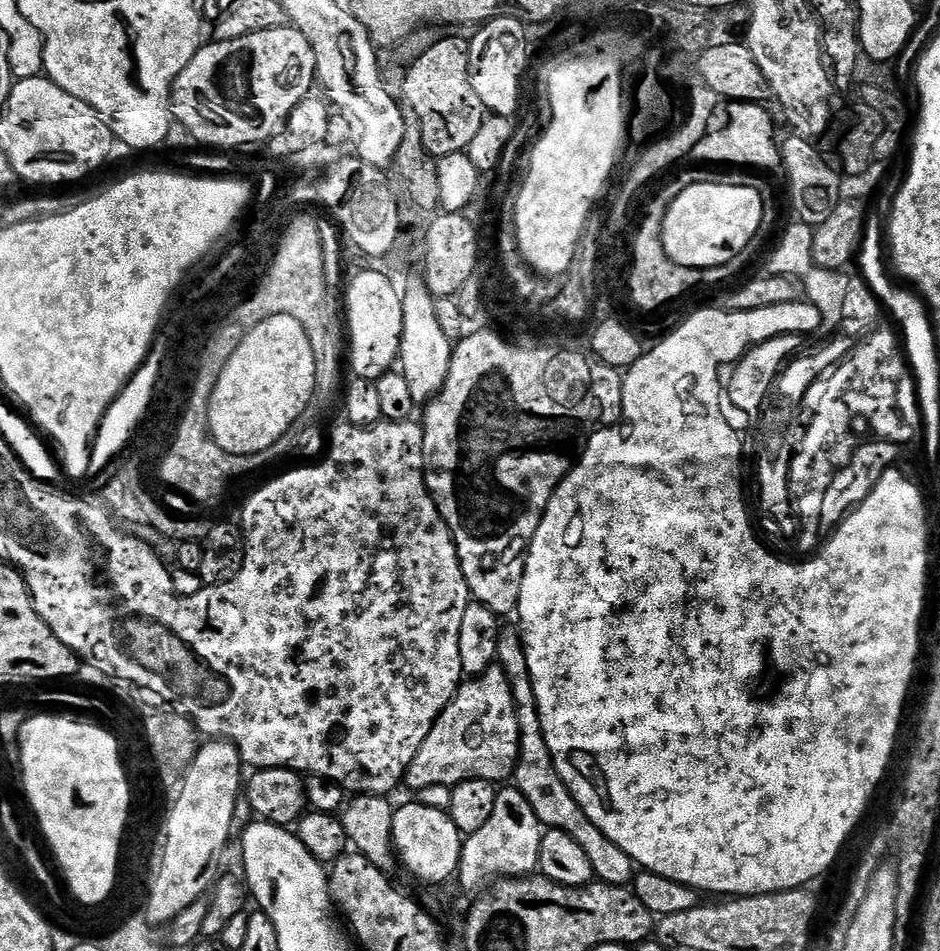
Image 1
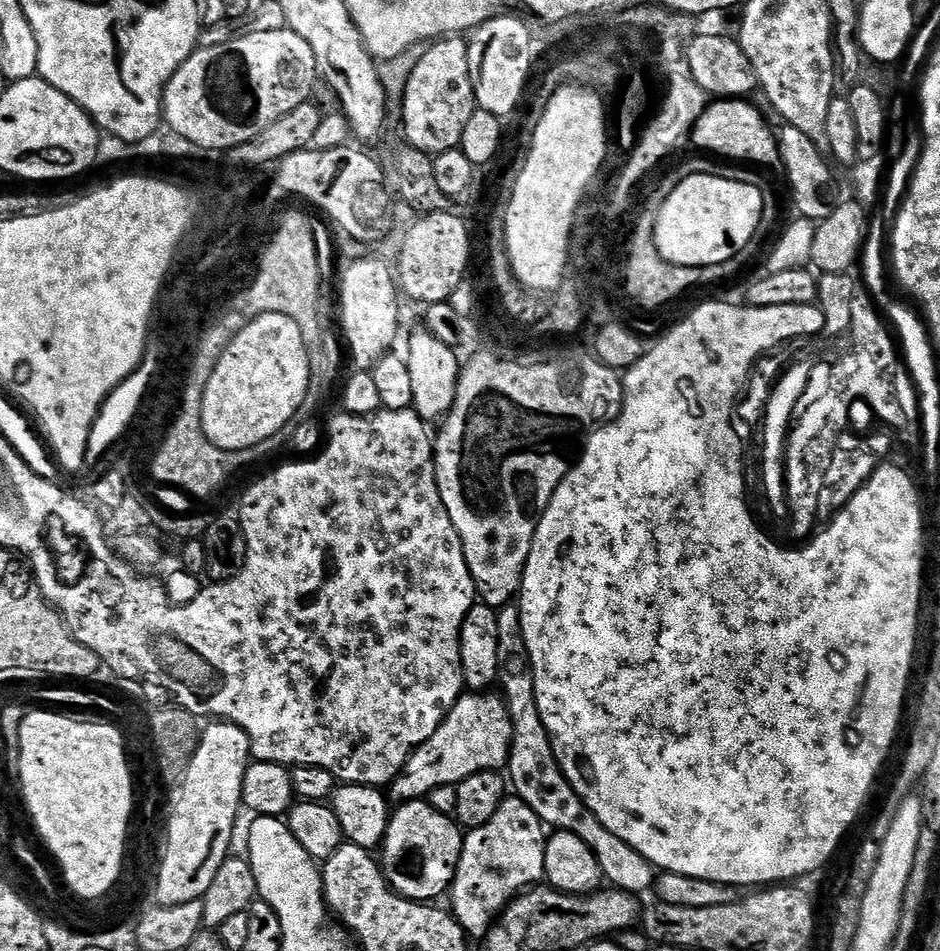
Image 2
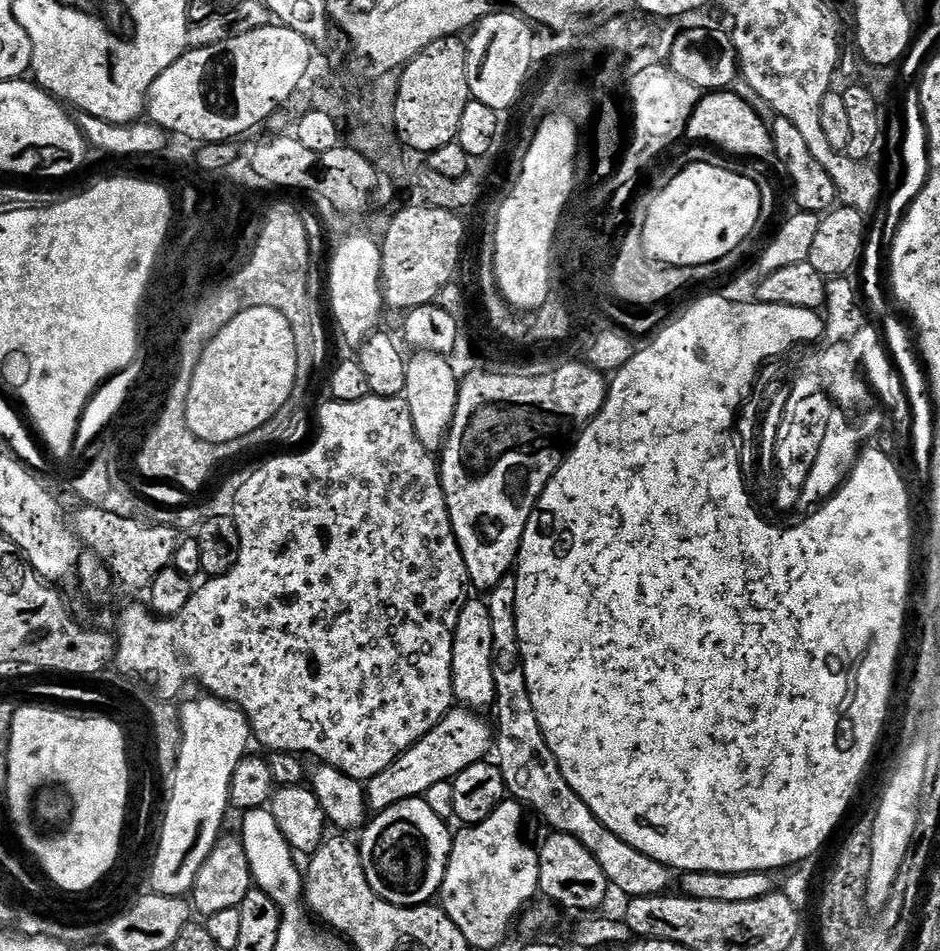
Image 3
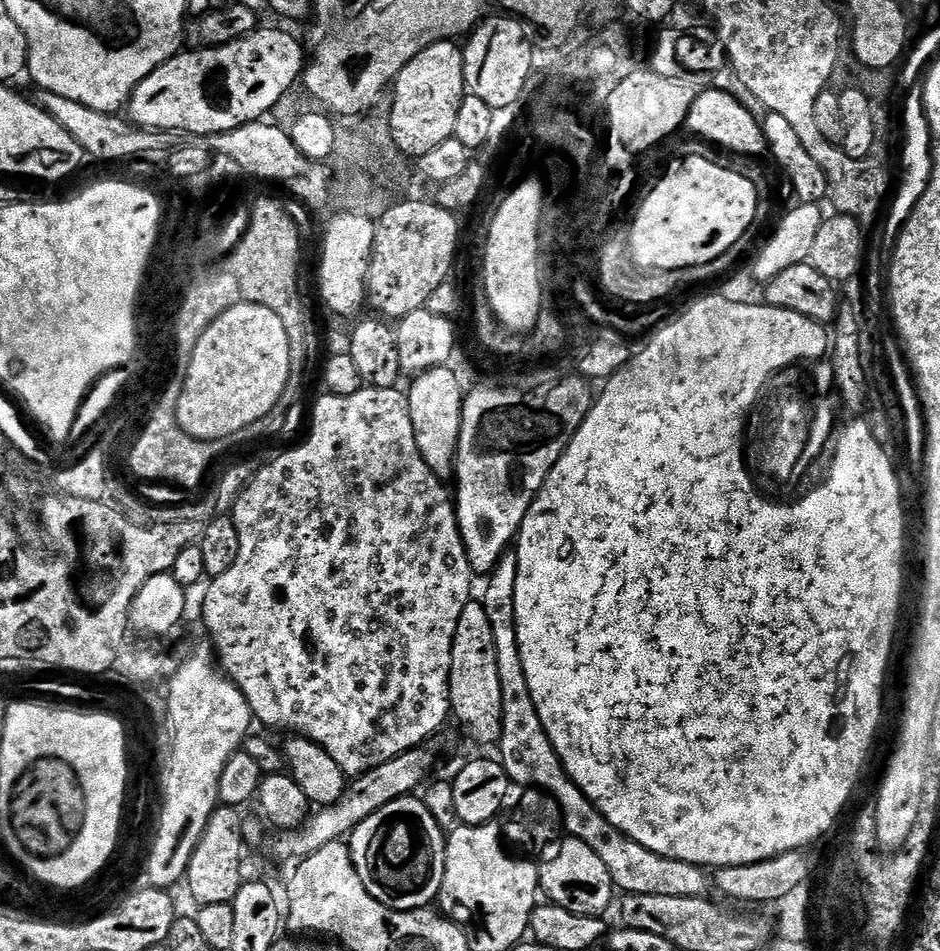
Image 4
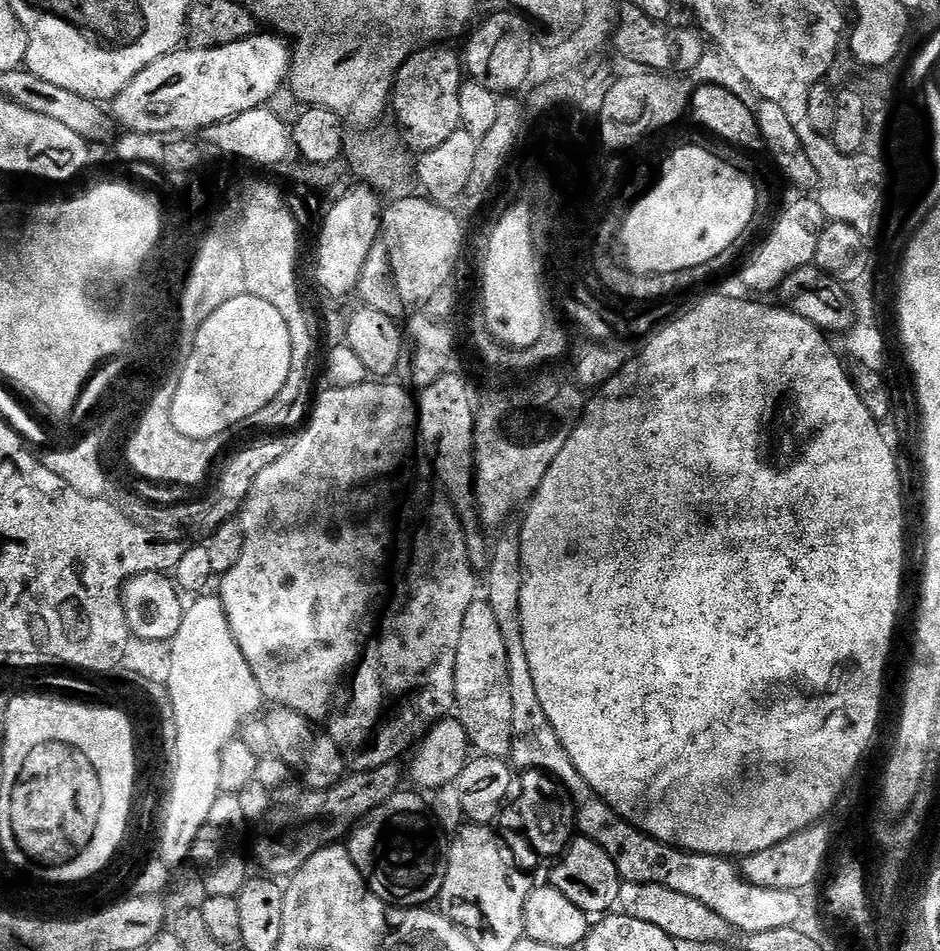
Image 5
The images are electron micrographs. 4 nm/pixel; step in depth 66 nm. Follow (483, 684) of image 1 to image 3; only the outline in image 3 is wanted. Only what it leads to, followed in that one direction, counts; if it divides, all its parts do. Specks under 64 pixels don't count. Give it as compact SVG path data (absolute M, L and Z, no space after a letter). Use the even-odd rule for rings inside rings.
M456 706L448 711L415 746L406 749L394 763L386 766L386 770L382 770L382 774L374 774L374 778L367 780L366 799L369 809L373 813L377 813L394 806L398 802L423 798L426 790L430 790L430 786L434 786L438 782L446 782L447 780L453 781L458 774L462 774L462 770L481 763L487 757L484 755L493 751L494 728L489 721L488 725L480 716L483 715L479 711L469 710L463 706Z

